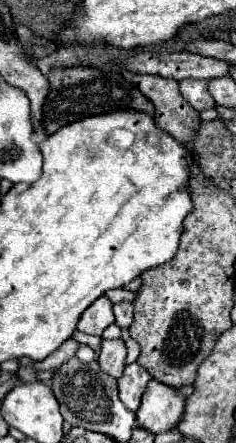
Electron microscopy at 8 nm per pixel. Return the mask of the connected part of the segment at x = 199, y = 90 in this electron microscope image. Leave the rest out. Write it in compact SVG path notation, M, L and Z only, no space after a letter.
M180 81L180 91L184 95L184 99L196 109L196 111L204 111L204 109L212 109L216 107L212 95L208 95L208 83L206 81Z

